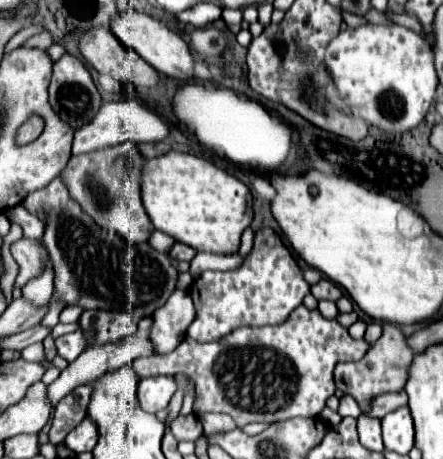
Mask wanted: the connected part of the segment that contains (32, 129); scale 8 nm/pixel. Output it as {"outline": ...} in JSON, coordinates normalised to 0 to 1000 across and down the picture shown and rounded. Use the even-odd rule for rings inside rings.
{"outline":[[[70,253],[70,257],[61,257],[61,266],[43,279],[43,288],[38,288],[38,314],[65,314],[65,309],[74,309],[93,288],[97,288],[97,257],[93,257],[93,253]]]}

